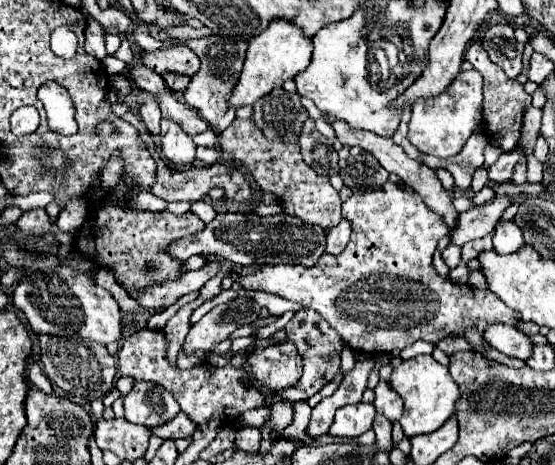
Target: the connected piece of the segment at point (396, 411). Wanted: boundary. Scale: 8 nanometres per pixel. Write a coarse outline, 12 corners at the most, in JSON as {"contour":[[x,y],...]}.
{"contour":[[388,382],[374,388],[374,406],[390,422],[398,422],[402,398]]}

